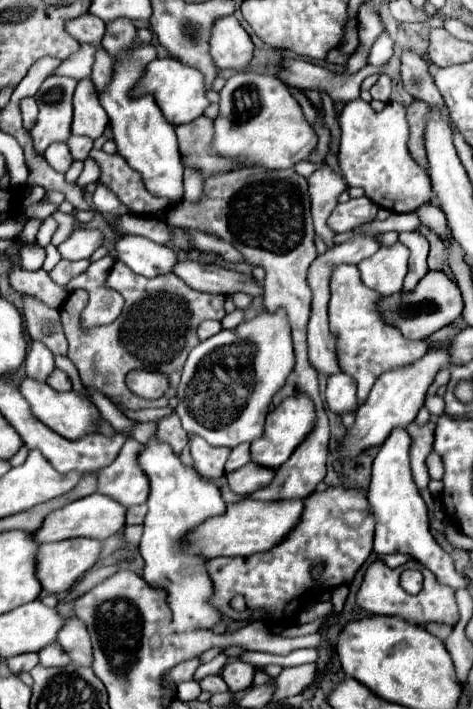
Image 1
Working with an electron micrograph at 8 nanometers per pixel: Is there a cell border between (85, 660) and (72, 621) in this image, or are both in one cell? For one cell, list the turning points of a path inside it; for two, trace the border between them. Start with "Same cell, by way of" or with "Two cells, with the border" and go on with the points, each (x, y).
Same cell, by way of (75, 641)

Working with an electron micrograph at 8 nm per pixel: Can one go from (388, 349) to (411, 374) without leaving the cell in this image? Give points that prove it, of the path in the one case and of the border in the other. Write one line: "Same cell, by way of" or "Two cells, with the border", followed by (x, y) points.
Two cells, with the border (360, 405), (367, 401), (371, 388), (384, 371), (415, 362), (415, 360), (422, 358), (427, 353), (428, 347)

